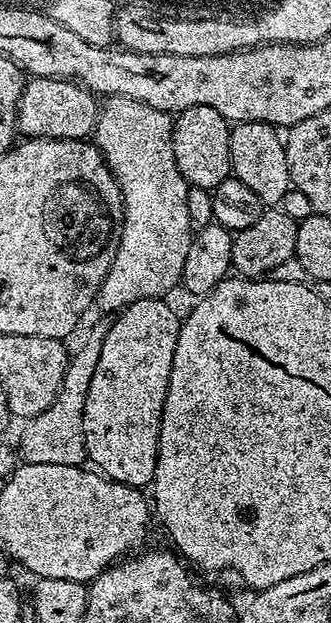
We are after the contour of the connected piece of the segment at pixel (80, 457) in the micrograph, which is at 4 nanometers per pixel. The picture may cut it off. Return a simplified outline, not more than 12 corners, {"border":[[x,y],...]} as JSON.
{"border":[[104,312],[70,356],[57,401],[28,420],[29,464],[82,466],[83,413],[116,314]]}

